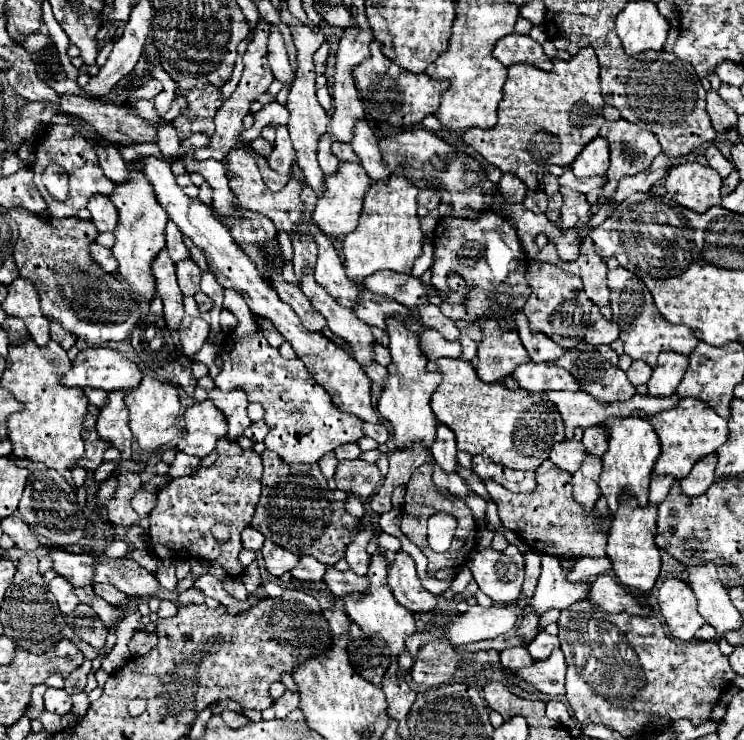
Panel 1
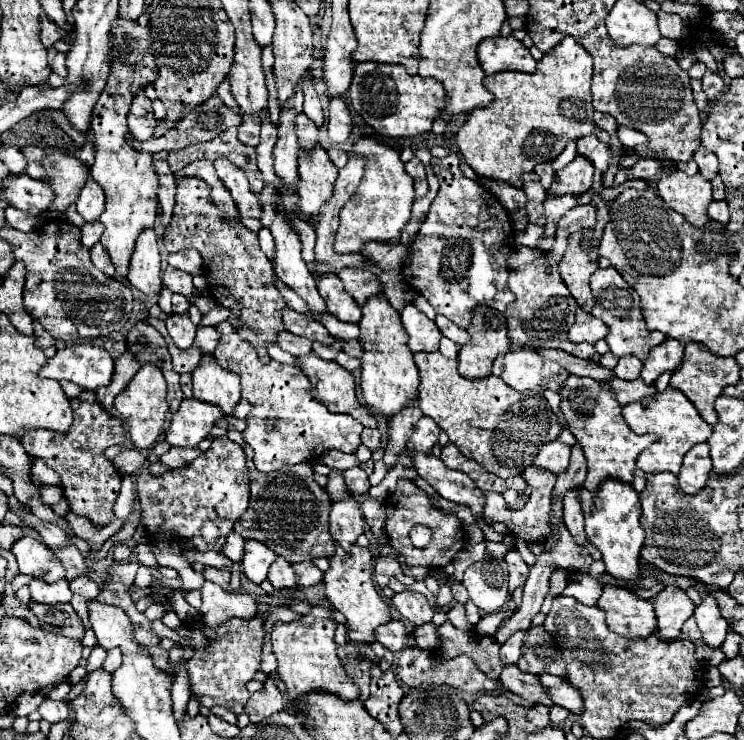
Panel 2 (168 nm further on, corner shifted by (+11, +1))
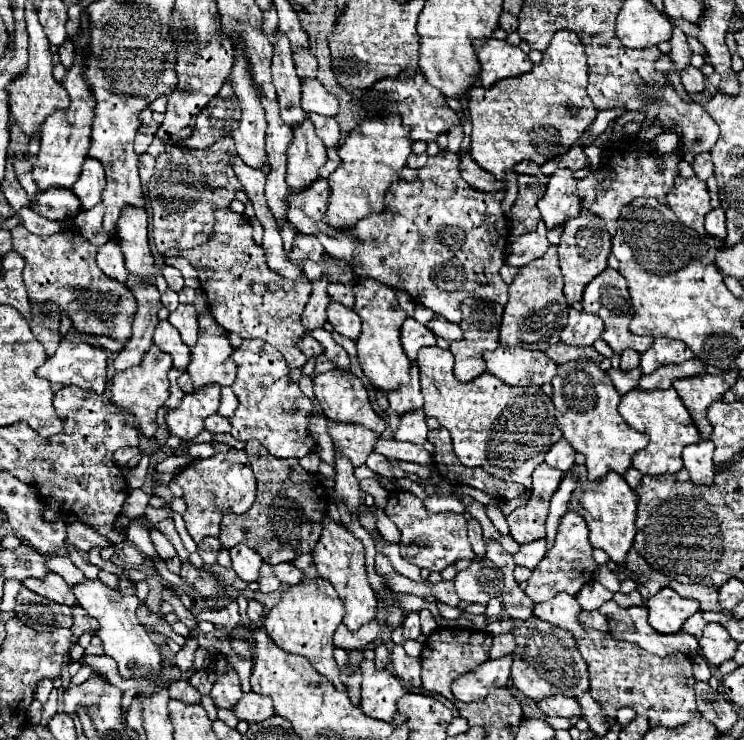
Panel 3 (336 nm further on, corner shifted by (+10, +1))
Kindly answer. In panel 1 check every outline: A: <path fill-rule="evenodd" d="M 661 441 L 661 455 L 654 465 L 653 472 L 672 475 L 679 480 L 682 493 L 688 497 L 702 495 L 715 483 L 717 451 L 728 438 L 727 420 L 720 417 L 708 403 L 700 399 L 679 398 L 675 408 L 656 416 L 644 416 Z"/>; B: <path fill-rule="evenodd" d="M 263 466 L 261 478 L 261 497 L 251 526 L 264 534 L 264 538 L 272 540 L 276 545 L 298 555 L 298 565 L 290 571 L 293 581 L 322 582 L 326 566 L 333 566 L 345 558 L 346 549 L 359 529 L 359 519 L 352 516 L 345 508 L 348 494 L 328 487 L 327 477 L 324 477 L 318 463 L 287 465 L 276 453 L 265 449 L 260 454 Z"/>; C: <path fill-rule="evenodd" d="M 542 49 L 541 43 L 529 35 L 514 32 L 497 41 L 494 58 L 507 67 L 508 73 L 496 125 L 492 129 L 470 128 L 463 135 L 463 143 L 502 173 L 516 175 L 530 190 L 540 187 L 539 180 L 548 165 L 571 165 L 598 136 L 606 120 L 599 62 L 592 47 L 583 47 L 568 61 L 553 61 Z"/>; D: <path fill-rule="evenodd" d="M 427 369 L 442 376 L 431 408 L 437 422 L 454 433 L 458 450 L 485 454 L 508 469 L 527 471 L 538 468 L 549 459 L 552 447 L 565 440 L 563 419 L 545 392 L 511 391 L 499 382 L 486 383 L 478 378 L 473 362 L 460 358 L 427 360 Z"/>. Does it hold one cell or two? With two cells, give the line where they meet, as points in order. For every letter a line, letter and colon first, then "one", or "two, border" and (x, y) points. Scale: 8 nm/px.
A: two, border (716, 452), (710, 452), (702, 456), (691, 467), (689, 472), (679, 480)
B: two, border (299, 558), (303, 554), (309, 554), (325, 566)
C: two, border (554, 61), (553, 67), (548, 71), (526, 63), (515, 63), (507, 68)
D: one

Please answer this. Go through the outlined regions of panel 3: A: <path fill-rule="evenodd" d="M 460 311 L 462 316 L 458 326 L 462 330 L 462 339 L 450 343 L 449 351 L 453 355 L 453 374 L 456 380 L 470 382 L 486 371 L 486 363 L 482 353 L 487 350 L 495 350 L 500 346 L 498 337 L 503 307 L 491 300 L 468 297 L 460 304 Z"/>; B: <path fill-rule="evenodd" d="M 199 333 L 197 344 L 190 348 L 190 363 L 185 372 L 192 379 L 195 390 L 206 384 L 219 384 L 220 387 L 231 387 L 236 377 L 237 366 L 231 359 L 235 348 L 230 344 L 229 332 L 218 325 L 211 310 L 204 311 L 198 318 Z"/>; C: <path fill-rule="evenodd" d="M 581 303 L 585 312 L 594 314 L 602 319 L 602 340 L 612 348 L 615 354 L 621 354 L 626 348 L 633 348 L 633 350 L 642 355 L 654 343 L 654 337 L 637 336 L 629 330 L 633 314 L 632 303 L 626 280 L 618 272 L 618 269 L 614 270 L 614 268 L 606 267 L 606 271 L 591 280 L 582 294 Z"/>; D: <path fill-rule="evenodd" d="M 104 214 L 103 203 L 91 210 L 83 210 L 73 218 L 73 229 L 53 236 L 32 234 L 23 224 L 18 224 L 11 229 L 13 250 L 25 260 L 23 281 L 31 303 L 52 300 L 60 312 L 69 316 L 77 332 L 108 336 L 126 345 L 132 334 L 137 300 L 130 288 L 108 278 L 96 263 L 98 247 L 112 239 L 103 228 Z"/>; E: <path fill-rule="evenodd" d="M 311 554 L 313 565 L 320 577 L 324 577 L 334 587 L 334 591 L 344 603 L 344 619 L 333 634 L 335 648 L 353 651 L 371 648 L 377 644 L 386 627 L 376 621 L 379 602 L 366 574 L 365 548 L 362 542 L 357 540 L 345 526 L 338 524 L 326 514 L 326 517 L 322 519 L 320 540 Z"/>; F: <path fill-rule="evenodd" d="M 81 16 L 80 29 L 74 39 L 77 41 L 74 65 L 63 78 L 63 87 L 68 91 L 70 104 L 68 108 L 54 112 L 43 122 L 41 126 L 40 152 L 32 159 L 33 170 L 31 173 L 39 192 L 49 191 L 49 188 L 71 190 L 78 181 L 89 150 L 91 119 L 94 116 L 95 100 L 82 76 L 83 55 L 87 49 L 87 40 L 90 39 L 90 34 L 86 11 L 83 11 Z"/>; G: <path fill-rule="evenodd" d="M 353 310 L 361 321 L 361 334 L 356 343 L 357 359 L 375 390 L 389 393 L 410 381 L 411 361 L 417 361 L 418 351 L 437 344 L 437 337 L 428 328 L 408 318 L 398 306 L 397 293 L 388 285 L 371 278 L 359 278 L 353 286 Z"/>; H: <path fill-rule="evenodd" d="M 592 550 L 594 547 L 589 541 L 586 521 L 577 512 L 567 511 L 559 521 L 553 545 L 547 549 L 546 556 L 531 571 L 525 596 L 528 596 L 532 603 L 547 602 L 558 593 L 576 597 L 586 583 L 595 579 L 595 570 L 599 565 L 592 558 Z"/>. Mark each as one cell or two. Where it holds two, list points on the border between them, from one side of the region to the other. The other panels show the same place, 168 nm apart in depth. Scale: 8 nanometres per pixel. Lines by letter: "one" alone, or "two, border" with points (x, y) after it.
A: one
B: one
C: one
D: two, border (74, 228), (86, 238), (97, 247)
E: two, border (375, 619), (367, 620), (354, 630), (342, 623)
F: one
G: two, border (407, 317), (399, 329), (399, 342), (403, 352), (411, 360)
H: one

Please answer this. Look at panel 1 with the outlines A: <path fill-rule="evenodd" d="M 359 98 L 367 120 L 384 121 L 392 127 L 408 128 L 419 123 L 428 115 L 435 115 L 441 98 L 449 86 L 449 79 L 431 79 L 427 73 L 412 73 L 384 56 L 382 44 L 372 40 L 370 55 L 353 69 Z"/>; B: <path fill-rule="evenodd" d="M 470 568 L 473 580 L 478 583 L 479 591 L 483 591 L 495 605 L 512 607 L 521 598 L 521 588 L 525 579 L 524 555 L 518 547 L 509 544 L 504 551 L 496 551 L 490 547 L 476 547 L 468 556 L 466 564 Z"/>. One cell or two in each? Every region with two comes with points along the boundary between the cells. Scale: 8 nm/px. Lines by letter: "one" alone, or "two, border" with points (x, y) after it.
A: one
B: one

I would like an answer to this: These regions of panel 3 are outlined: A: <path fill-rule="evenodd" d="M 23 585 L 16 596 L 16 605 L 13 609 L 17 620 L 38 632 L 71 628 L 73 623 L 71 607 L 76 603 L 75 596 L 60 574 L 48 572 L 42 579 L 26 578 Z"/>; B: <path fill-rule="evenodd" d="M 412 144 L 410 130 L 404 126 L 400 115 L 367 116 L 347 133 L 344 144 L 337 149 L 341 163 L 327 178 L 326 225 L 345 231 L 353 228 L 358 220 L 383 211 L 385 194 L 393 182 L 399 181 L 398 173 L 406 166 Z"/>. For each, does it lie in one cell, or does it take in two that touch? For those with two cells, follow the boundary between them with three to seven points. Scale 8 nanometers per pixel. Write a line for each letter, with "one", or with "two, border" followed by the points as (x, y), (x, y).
A: two, border (24, 587), (52, 601), (63, 603), (70, 607)
B: one

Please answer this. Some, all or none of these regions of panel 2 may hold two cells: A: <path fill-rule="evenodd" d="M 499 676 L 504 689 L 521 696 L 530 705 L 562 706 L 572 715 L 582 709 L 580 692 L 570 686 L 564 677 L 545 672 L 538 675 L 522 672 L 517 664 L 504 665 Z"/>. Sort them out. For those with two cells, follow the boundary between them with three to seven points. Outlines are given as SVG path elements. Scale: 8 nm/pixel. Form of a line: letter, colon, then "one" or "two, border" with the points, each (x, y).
A: two, border (538, 675), (537, 678), (540, 686), (553, 704)

